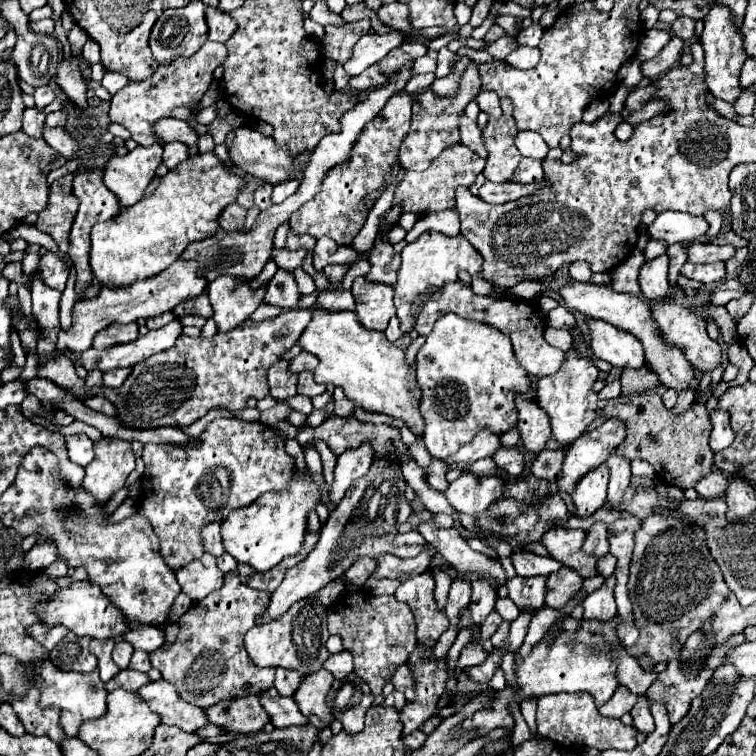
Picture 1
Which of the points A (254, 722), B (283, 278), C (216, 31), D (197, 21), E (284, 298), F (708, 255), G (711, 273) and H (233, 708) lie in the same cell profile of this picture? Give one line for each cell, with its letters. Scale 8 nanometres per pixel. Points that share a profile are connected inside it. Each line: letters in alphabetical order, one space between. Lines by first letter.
A H
B E
C
D
F
G

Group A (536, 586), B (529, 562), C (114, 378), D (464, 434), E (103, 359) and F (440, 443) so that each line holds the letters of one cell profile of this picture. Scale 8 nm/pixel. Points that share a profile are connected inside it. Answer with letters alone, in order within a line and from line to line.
A
B
C
D F
E

